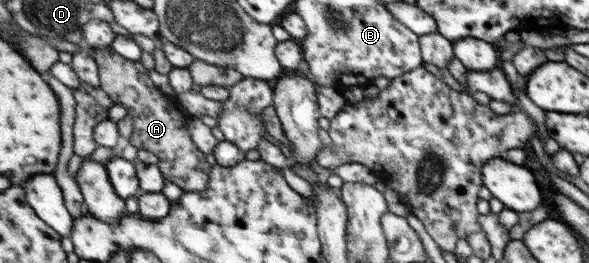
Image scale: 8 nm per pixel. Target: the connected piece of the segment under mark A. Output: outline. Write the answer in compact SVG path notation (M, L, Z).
M98 48L94 56L99 62L102 86L112 97L115 104L122 105L132 118L133 132L129 139L130 144L138 149L149 150L160 160L157 164L165 179L174 181L183 191L203 191L208 187L208 172L210 164L206 162L206 154L202 152L186 129L188 116L180 110L168 108L166 98L162 98L158 87L146 74L146 68L140 61L126 60L116 48Z

